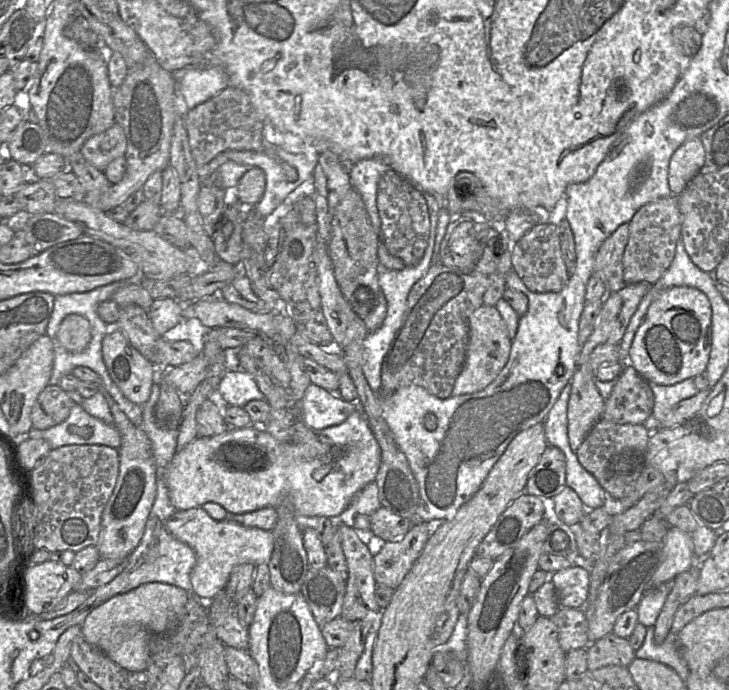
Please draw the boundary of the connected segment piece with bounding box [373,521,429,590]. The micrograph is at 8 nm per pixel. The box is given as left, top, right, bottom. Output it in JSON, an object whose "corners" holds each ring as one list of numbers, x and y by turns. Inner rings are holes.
{"corners":[[428,523,412,524,399,540,382,542,373,556,377,584,396,589,411,570,429,538]]}

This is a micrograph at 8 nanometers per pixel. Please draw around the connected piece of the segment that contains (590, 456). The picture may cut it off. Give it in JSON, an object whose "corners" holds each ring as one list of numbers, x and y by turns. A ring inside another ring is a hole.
{"corners":[[600,419,576,451,581,465,615,499,626,497,646,468,648,441,652,433,648,424,618,424]]}

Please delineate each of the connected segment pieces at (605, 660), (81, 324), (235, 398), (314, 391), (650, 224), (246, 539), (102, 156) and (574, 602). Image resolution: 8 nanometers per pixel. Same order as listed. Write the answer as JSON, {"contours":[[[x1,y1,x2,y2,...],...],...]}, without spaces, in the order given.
{"contours":[[[613,632,587,646,588,670,616,665,628,667,636,657,634,649,626,638]],[[79,314,66,316,59,326,57,340,69,352,82,352,91,340,89,321]],[[231,357,231,367,225,372,218,386,218,398,222,406,243,408,250,401,265,400,265,395,250,374,234,366]],[[311,383,299,404,299,420,319,431,342,424,357,409,357,402,343,400,339,390,327,391]],[[675,195,643,205,629,222,629,238,623,255,624,282,627,285,639,282,654,285,674,259,681,229,682,217]],[[201,507,176,511,166,522,167,531,187,544,196,555,196,564,191,571,192,594,201,600,211,600,225,589,233,568,243,563,268,564,274,546,269,530,246,527,234,520,212,519]],[[114,123,106,131,86,140,80,152,91,165,103,172,111,161,124,156,126,152,123,129]],[[574,565,551,574,560,607,582,609,589,593,590,574,581,566]]]}

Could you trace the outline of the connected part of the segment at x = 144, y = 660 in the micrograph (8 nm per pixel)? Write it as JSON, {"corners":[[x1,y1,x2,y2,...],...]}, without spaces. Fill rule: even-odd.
{"corners":[[146,583,119,594,95,608,82,624,87,643,101,650,120,667,133,671,145,670,150,662,151,641,168,633,185,613,188,592,164,584]]}

